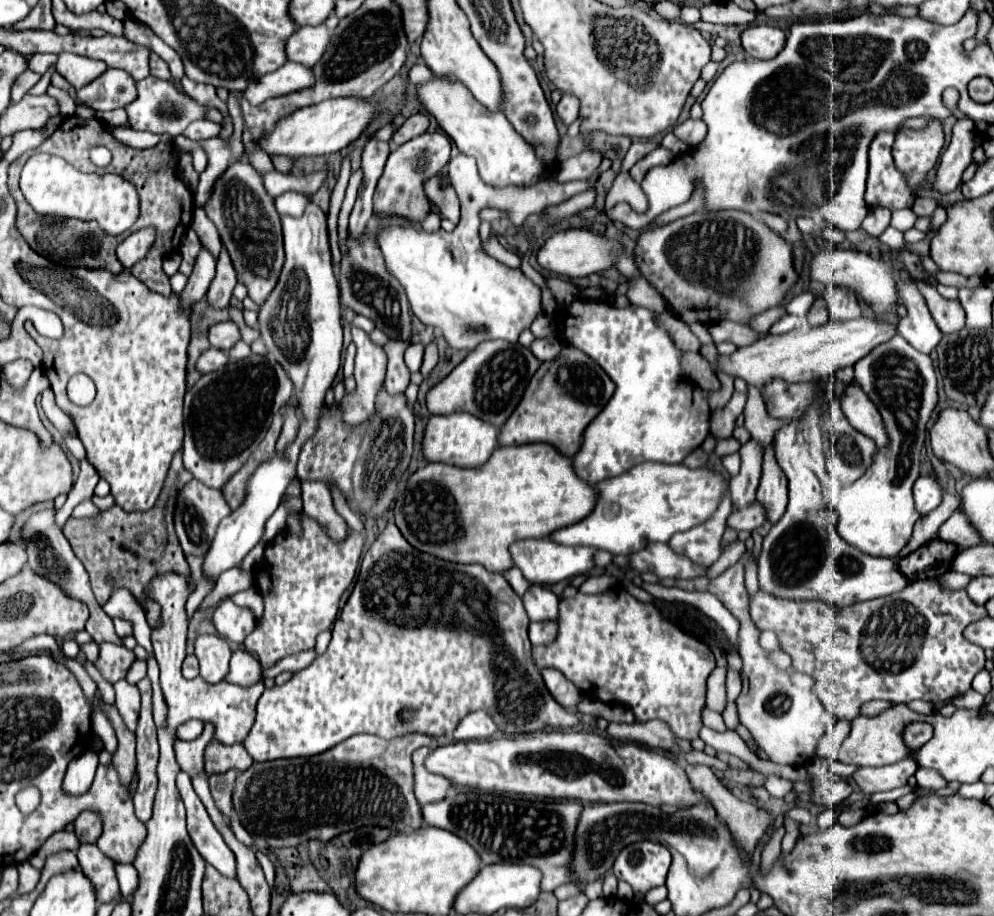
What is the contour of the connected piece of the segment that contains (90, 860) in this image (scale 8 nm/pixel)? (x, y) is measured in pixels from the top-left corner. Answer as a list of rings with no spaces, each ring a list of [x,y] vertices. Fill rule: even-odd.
[[[82,844],[76,852],[82,872],[94,882],[98,900],[116,900],[120,896],[114,862],[104,856],[96,844]]]

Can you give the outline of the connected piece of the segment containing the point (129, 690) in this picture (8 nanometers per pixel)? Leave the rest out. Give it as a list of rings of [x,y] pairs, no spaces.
[[[126,680],[116,682],[116,708],[120,710],[120,716],[124,718],[124,724],[128,730],[136,730],[138,712],[140,712],[140,692],[136,686],[128,684]]]

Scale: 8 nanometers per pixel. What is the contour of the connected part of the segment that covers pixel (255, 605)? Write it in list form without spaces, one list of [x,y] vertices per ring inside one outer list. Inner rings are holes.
[[[256,586],[248,588],[248,590],[242,590],[234,596],[230,596],[232,602],[240,604],[240,606],[248,606],[250,610],[254,610],[254,616],[260,618],[260,614],[264,612],[264,602],[262,602],[262,596],[260,596],[260,590],[256,590]]]

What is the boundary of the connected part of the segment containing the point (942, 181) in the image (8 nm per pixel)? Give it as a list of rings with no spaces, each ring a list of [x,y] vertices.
[[[958,118],[954,128],[952,128],[952,142],[942,154],[940,166],[936,170],[934,178],[934,190],[940,194],[948,194],[958,188],[962,172],[966,166],[972,162],[972,134],[974,132],[974,122],[968,118]]]

